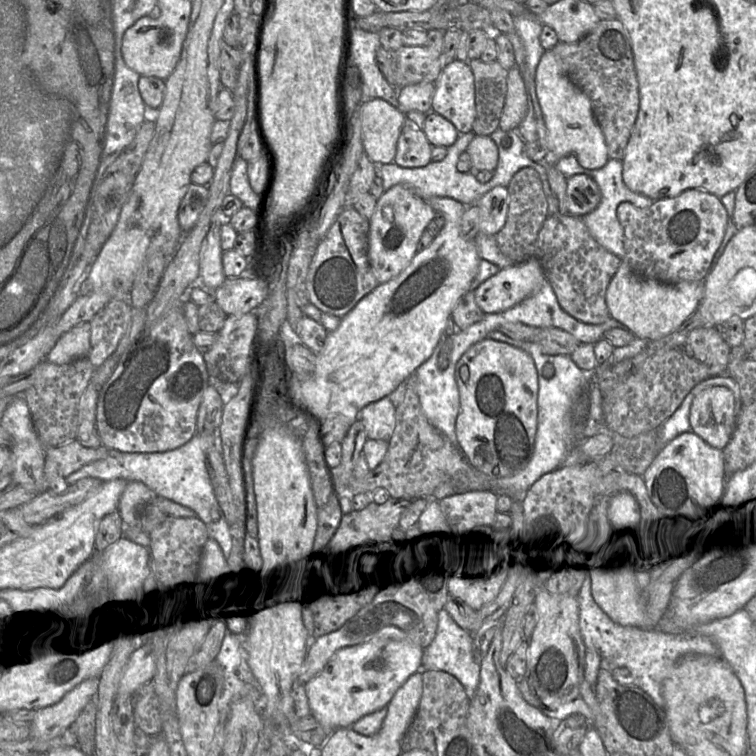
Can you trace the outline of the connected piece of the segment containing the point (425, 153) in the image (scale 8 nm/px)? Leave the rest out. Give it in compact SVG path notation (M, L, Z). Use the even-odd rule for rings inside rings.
M406 118L397 142L394 163L405 168L424 167L432 161L431 149L425 133Z

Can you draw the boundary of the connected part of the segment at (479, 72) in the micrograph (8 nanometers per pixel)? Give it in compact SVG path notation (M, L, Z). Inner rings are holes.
M496 60L467 62L474 75L476 118L472 126L475 135L490 136L499 129L499 121L507 93L508 71Z

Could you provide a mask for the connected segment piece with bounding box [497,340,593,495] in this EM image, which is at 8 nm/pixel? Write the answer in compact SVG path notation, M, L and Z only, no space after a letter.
M518 340L513 341L513 346L529 353L537 368L539 384L537 431L529 462L517 474L506 478L497 478L497 491L507 493L507 495L524 495L543 475L562 467L563 461L575 445L571 409L574 402L580 401L580 393L590 385L593 373L586 373L578 368L570 356L543 353L540 345L536 342Z

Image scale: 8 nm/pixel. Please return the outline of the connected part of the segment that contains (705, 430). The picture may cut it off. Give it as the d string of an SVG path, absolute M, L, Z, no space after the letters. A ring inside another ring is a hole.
M715 386L706 388L692 401L691 432L713 448L723 450L736 428L737 416L737 403L730 390Z

